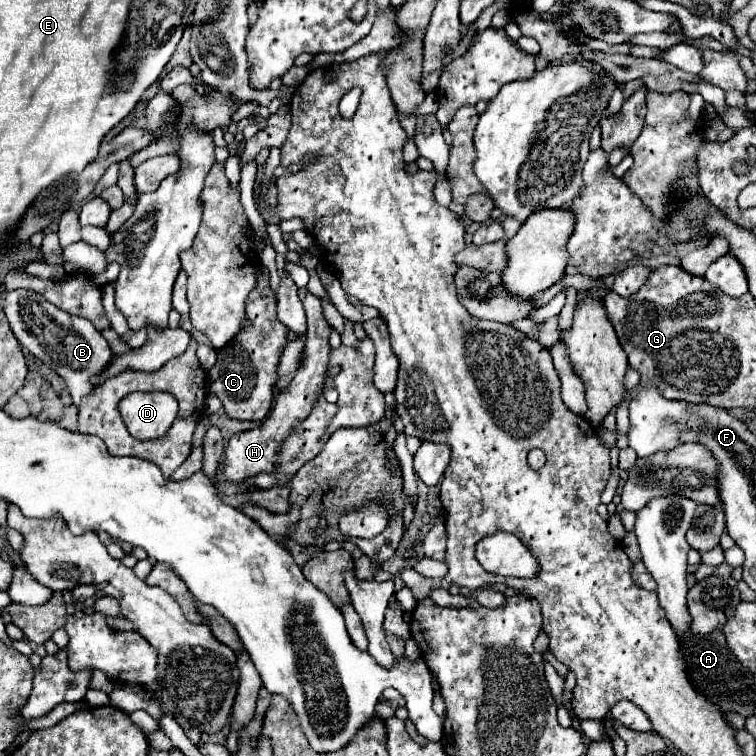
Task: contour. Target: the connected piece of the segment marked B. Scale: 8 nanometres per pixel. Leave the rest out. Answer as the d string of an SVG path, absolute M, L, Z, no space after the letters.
M30 289L10 291L4 299L4 313L18 341L66 381L74 405L80 405L80 399L90 395L90 391L94 389L90 379L94 375L100 375L114 355L102 333L94 329L90 321L54 307L52 303L42 299L42 295Z

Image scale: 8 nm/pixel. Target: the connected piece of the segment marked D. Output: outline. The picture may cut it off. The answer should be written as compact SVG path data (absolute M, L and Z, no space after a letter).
M130 393L118 405L120 415L136 439L162 437L178 415L178 401L170 393Z

